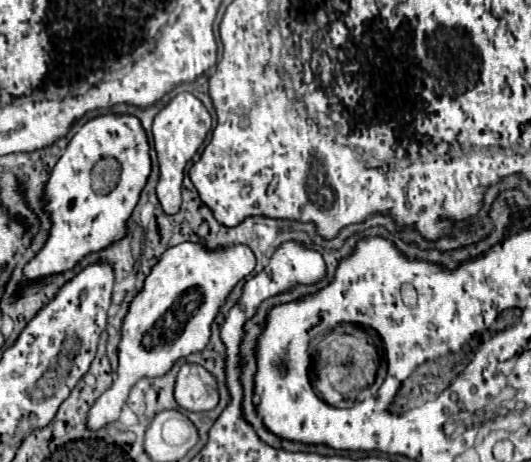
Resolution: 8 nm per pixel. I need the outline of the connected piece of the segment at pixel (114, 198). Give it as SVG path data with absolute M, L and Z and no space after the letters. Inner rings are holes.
M105 114L89 120L69 142L65 154L51 172L45 198L51 212L51 234L43 250L25 266L23 284L41 280L49 274L71 270L85 254L103 250L125 236L125 222L131 216L139 192L151 172L147 134L133 114ZM111 156L121 164L121 180L109 194L95 194L91 186L91 168L97 160Z

